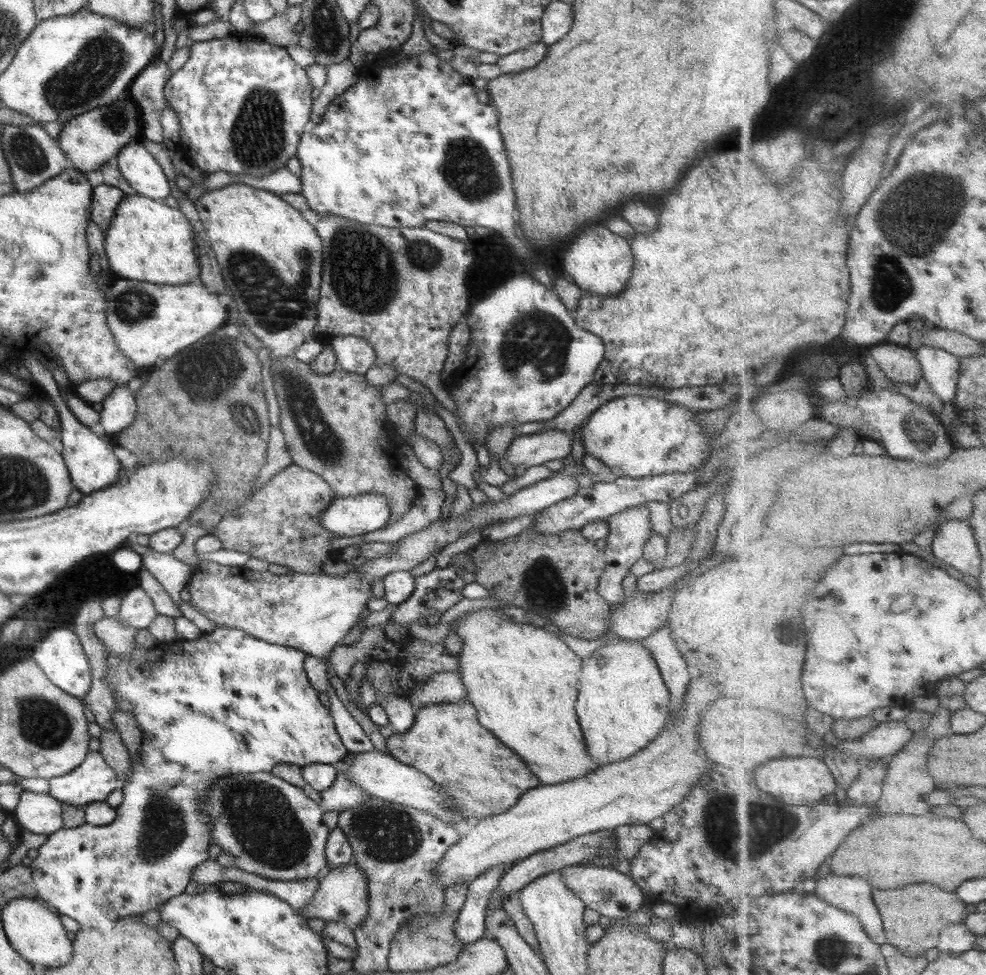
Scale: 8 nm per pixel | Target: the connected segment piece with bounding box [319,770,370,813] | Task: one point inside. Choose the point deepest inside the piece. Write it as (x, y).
(343, 794)

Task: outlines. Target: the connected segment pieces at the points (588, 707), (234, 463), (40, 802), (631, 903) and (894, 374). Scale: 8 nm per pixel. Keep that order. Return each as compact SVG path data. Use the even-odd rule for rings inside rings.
M616 638L582 659L579 672L576 714L582 718L582 732L588 744L588 752L598 766L620 762L647 748L669 722L670 692L661 672L642 642Z
M208 334L194 346L180 350L176 356L144 372L143 386L140 386L134 396L138 403L135 420L122 432L118 432L116 436L118 446L131 450L140 465L154 460L168 460L170 456L182 456L186 460L206 458L218 474L216 488L212 490L210 498L204 498L204 502L190 514L185 525L199 523L208 531L208 535L214 535L216 523L220 522L226 513L244 505L247 499L250 499L252 494L248 484L254 482L256 474L260 473L260 468L265 464L264 452L270 438L271 424L264 400L262 362L258 359L258 352L246 346L246 343L235 334L234 336Z
M22 791L17 808L11 813L22 829L34 834L54 834L64 826L62 804L47 794Z
M578 863L562 867L560 872L563 875L563 882L566 887L576 893L588 908L596 910L598 914L607 916L612 921L627 919L645 904L644 893L634 883L634 880L631 880L629 875L618 872L615 868Z
M886 342L873 347L871 354L893 382L915 383L925 378L919 353L910 346Z

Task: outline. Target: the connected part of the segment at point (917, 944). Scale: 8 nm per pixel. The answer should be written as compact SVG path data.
M914 884L900 890L876 890L876 902L882 910L889 942L898 946L906 956L926 956L928 950L939 946L943 930L952 924L967 922L970 916L968 903L956 892L946 892L936 884Z

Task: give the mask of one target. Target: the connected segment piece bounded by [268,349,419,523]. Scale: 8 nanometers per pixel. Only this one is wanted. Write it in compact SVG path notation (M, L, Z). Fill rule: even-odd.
M270 349L270 374L274 381L274 390L280 406L280 428L284 433L291 462L304 470L320 475L334 489L337 497L355 497L366 493L378 493L386 497L390 505L392 523L412 506L418 495L418 486L406 475L398 458L395 456L400 448L396 436L387 420L386 402L388 388L374 386L361 374L352 374L337 368L330 374L318 374L310 365L300 362L294 354L276 357Z

